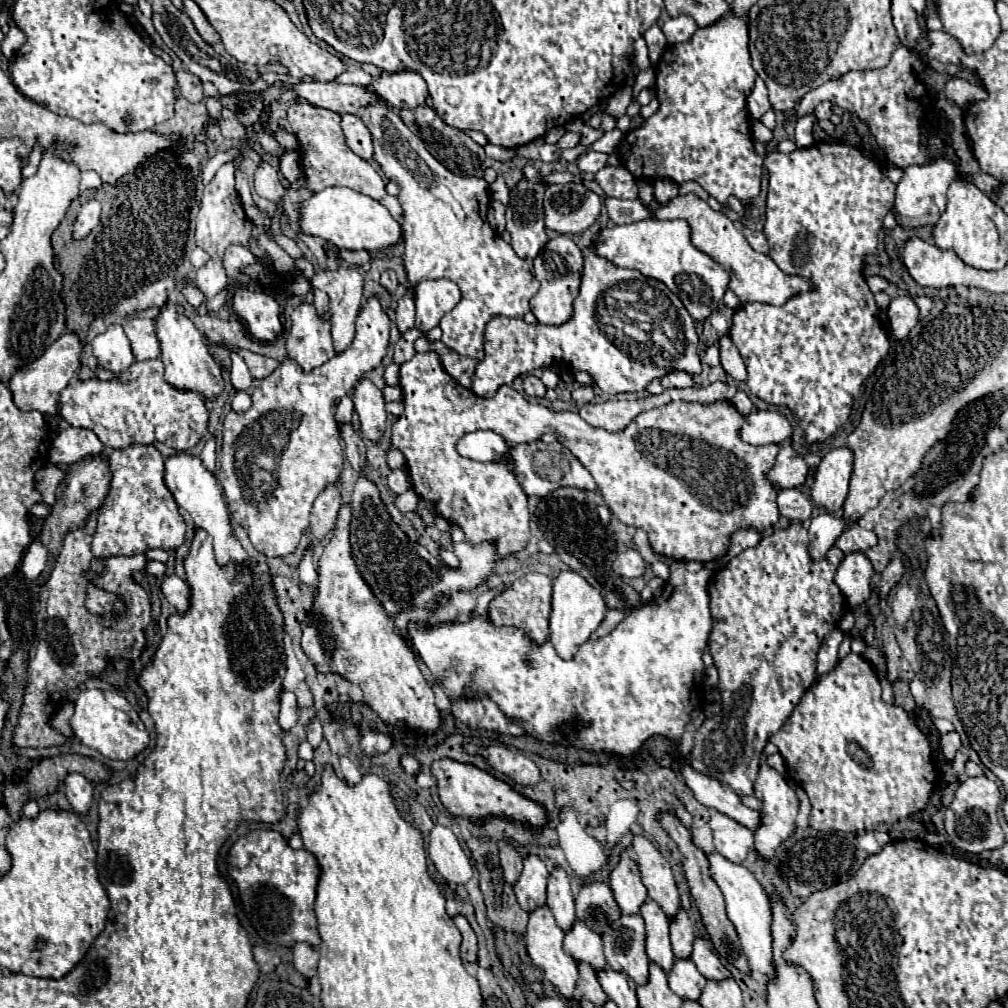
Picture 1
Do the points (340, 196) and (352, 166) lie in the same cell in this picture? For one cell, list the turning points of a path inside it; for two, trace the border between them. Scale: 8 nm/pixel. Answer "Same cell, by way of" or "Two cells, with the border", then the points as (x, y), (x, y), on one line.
Two cells, with the border (311, 194), (323, 191), (328, 187), (349, 187), (354, 189), (354, 191), (359, 191), (375, 199), (399, 220)

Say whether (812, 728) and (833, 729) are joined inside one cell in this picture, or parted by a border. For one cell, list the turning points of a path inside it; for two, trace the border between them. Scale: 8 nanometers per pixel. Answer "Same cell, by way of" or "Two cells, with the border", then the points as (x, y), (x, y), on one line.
Same cell, by way of (822, 726)

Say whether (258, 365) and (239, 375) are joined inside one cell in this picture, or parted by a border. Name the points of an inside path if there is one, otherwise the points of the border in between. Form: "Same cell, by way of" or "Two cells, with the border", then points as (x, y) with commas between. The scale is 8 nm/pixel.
Two cells, with the border (236, 351), (238, 355), (240, 355), (240, 357), (244, 359), (246, 365), (248, 365), (248, 369), (250, 369), (252, 377), (254, 377), (255, 379)

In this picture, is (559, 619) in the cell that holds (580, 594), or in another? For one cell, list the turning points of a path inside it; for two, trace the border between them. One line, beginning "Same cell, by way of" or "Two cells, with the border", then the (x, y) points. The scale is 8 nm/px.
Same cell, by way of (558, 612)

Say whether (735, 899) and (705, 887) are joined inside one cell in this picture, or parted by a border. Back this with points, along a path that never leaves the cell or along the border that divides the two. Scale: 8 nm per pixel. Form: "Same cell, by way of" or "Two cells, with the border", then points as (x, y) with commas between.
Two cells, with the border (707, 855), (710, 862), (710, 873), (718, 887), (720, 887), (720, 891), (722, 891), (728, 919), (734, 924), (738, 932), (740, 945), (744, 953)

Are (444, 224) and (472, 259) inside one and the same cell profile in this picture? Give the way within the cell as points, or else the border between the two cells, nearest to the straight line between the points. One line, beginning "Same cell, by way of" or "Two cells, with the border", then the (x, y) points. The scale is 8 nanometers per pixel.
Same cell, by way of (455, 243)

